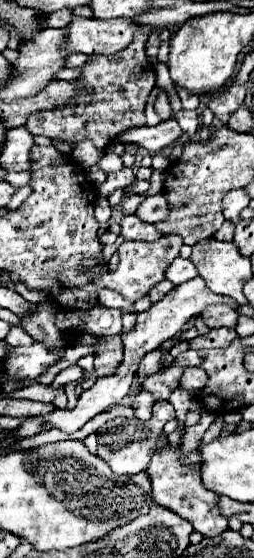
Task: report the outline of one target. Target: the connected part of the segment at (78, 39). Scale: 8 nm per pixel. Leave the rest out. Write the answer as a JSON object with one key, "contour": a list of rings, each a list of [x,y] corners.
{"contour":[[[73,17],[67,27],[67,41],[65,51],[67,53],[103,53],[113,55],[117,51],[123,51],[137,33],[137,27],[143,27],[139,23],[133,23],[133,19],[87,19],[87,17]]]}

